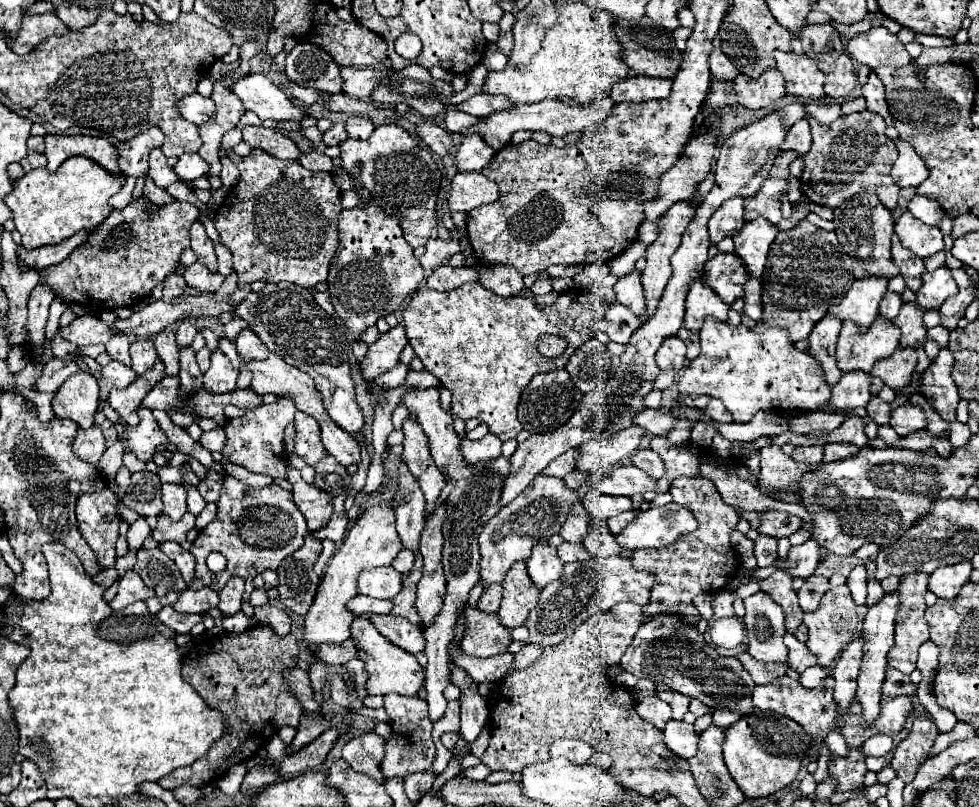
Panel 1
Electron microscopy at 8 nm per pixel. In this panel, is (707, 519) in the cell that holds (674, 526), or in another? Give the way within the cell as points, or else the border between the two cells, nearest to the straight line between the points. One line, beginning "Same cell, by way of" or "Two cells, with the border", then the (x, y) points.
Two cells, with the border (670, 545), (684, 535), (694, 534), (694, 531), (697, 531), (698, 528), (698, 520), (695, 518), (694, 512), (690, 511), (690, 508), (679, 506)

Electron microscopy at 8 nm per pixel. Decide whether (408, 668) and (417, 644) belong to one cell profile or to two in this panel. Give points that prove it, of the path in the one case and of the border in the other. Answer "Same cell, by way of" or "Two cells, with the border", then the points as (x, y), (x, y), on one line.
Two cells, with the border (364, 616), (376, 626), (376, 629), (386, 639), (415, 655)

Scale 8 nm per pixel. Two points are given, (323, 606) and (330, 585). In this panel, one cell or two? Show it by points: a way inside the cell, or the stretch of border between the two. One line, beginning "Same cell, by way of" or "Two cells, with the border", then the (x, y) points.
Same cell, by way of (323, 596)

